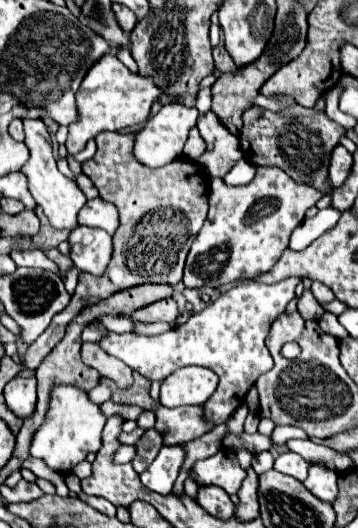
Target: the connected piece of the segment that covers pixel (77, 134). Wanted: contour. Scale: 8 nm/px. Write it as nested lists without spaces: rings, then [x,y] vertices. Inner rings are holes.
[[[108,53],[102,55],[88,69],[80,85],[80,91],[76,93],[80,121],[68,127],[68,141],[66,141],[68,153],[74,155],[82,151],[86,141],[94,139],[100,131],[122,131],[136,123],[144,123],[150,113],[150,105],[158,97],[160,97],[160,89],[152,85],[152,79],[132,75],[116,55],[108,55]]]

